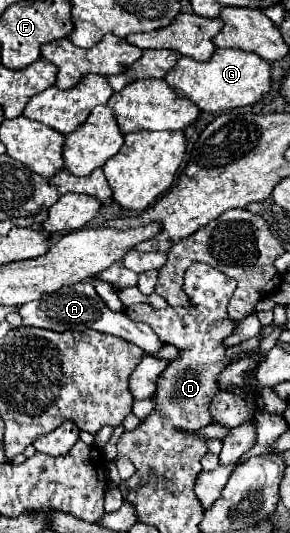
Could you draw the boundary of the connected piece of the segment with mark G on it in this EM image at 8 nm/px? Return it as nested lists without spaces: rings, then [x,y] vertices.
[[[217,48],[207,62],[197,62],[187,56],[181,56],[173,70],[165,76],[165,82],[183,98],[191,100],[199,110],[209,114],[219,114],[231,108],[255,104],[271,88],[271,70],[269,64],[253,52],[239,48]]]

